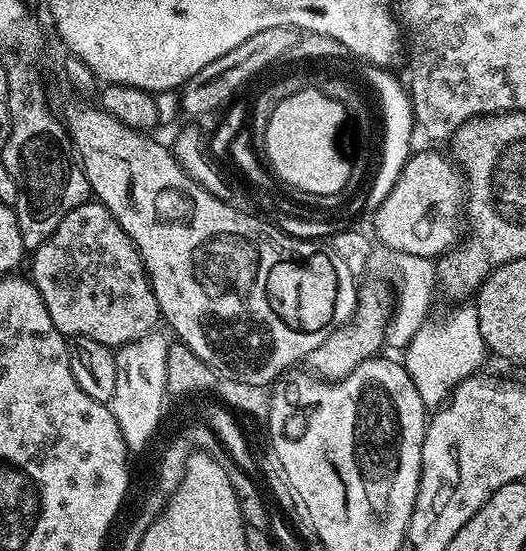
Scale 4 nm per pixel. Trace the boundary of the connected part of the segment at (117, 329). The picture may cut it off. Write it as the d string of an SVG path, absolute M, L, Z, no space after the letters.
M86 200L79 208L67 212L67 216L63 216L59 228L55 228L55 232L51 232L51 236L38 250L32 251L31 258L33 258L33 274L31 273L31 281L39 288L43 300L47 304L47 312L55 324L55 328L59 328L61 334L73 340L90 338L91 340L99 340L99 344L103 344L104 346L120 348L129 345L131 342L138 342L140 338L145 337L147 334L154 333L156 326L153 325L159 322L159 311L157 309L157 301L153 295L153 290L149 287L149 277L145 275L145 265L141 263L141 253L137 251L136 244L130 240L127 236L127 232L123 232L123 228L115 220L115 216L111 216L111 212L103 203L96 200Z

